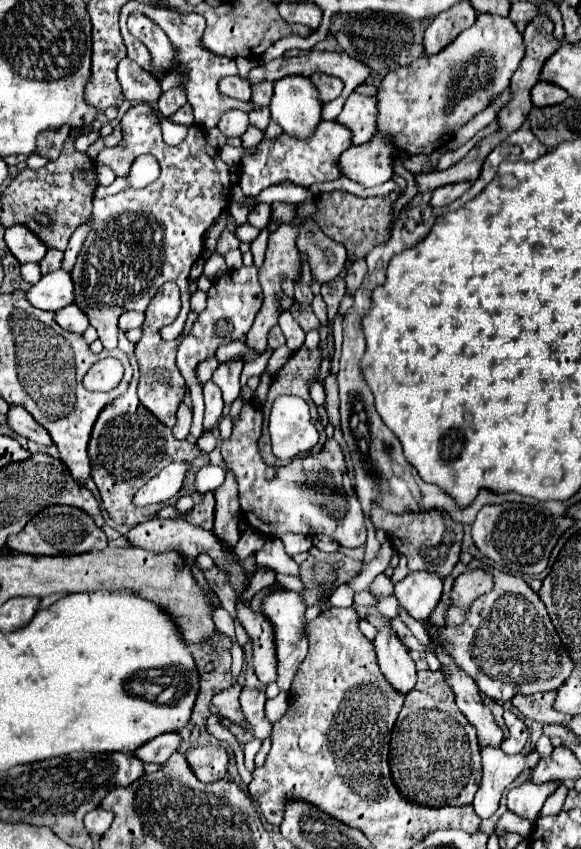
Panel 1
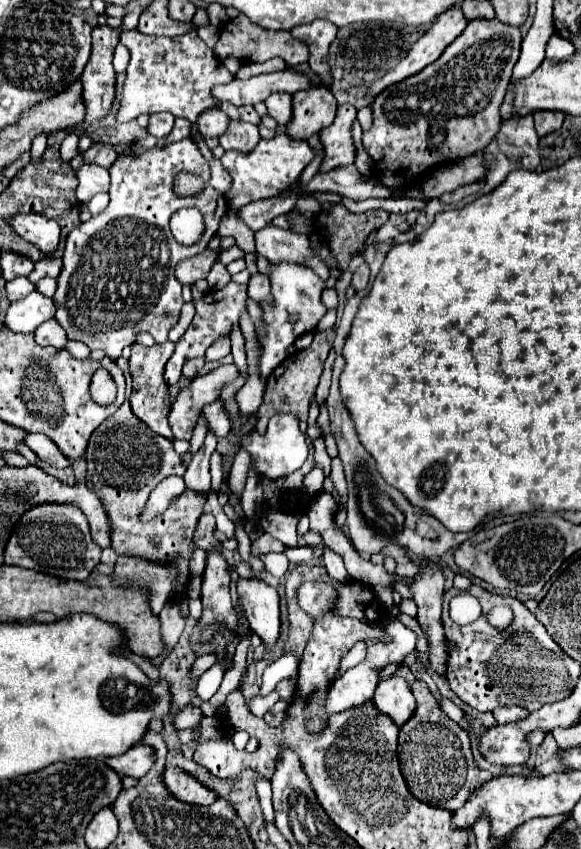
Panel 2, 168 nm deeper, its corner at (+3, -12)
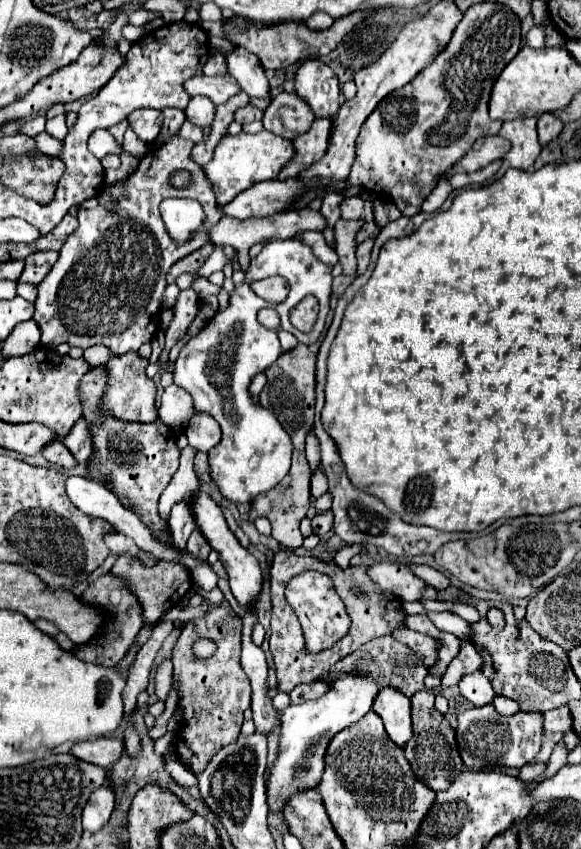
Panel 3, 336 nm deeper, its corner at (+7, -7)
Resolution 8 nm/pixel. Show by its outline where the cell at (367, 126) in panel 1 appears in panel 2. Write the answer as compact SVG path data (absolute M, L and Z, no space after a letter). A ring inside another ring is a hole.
M342 104L338 106L334 122L318 132L320 142L324 146L324 160L320 164L320 172L354 164L356 148L350 134L350 126L354 120L356 120L356 108L352 104Z

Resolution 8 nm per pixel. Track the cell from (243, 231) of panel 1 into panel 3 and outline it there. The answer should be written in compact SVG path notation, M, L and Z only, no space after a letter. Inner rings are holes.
M216 247L216 249L214 249L214 253L208 257L208 261L202 265L202 269L200 269L200 273L198 273L198 275L210 277L214 271L222 271L228 263L232 263L232 261L224 255L222 247Z

